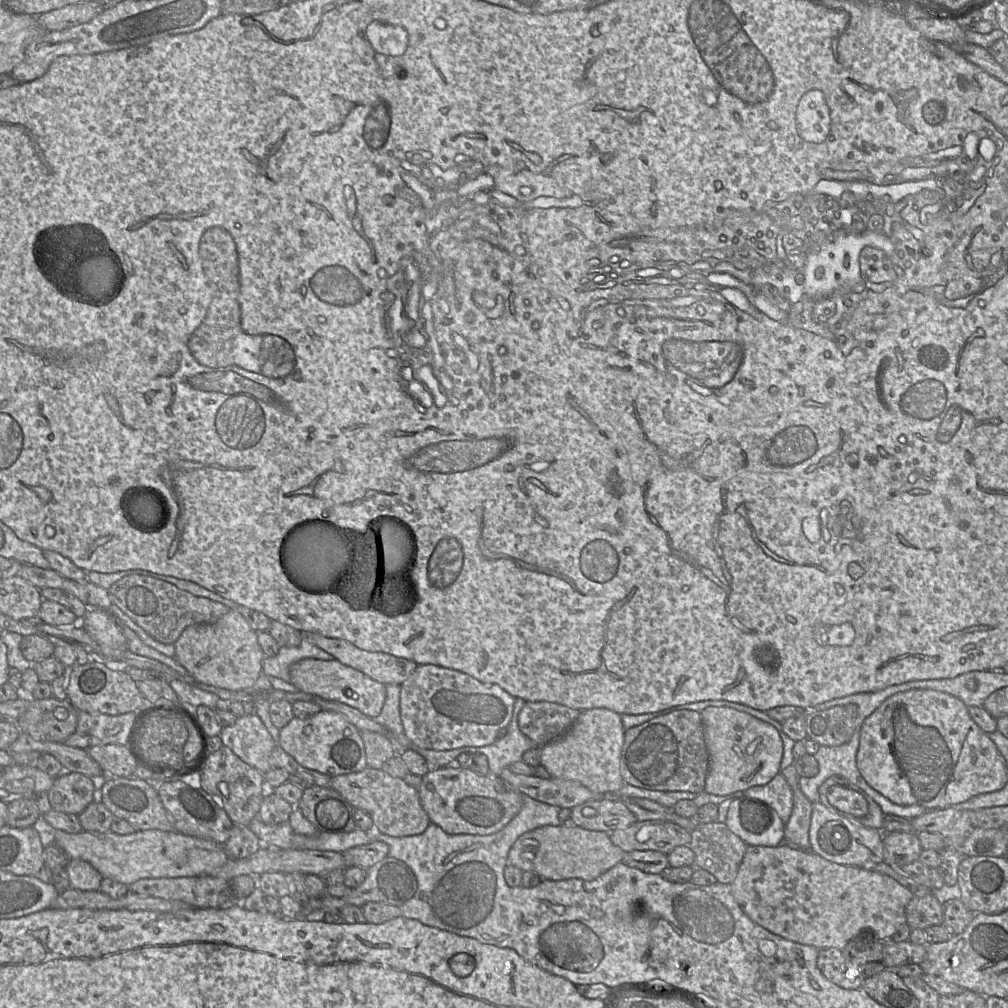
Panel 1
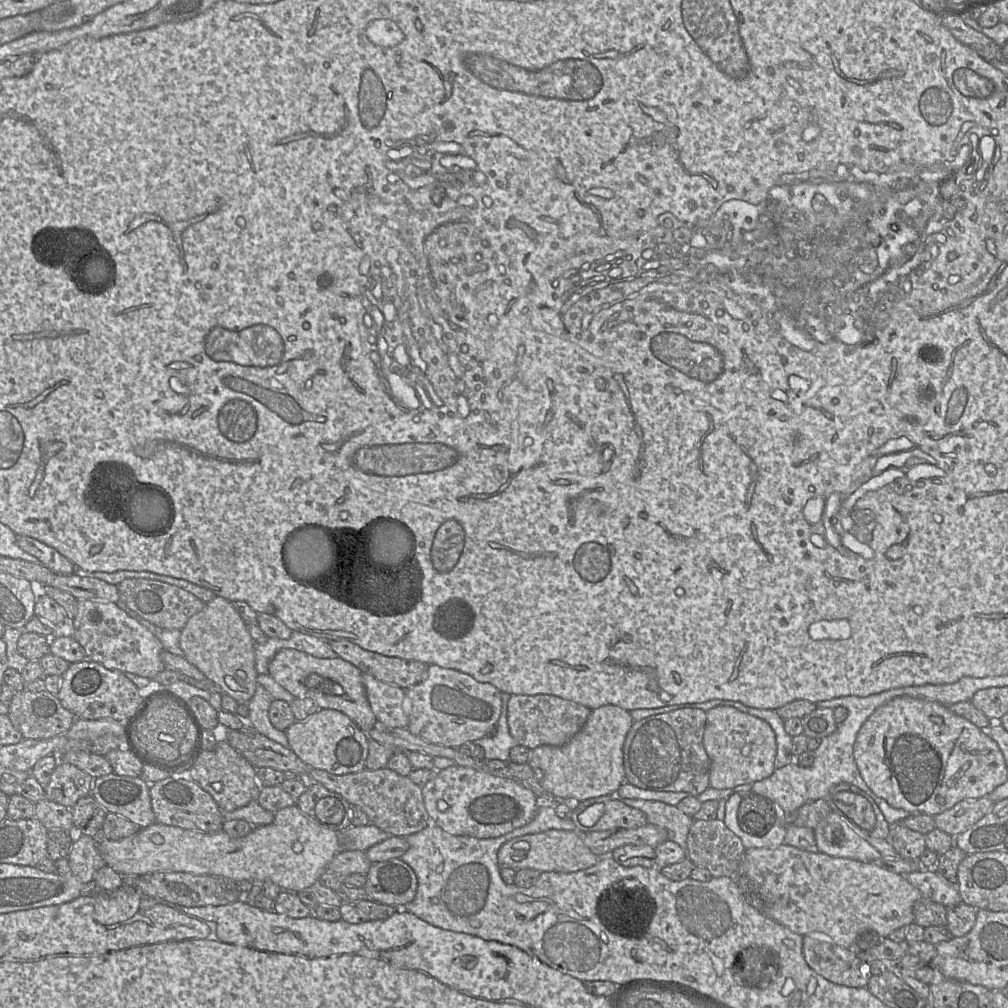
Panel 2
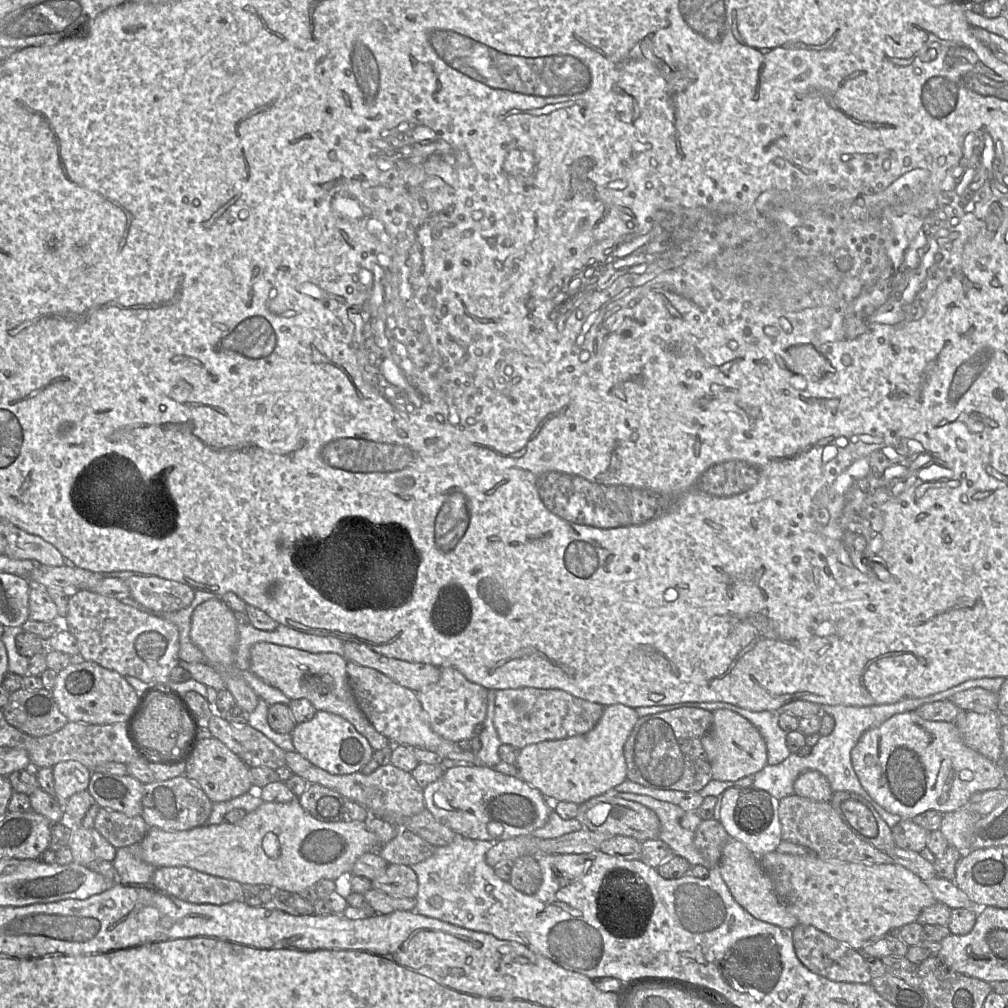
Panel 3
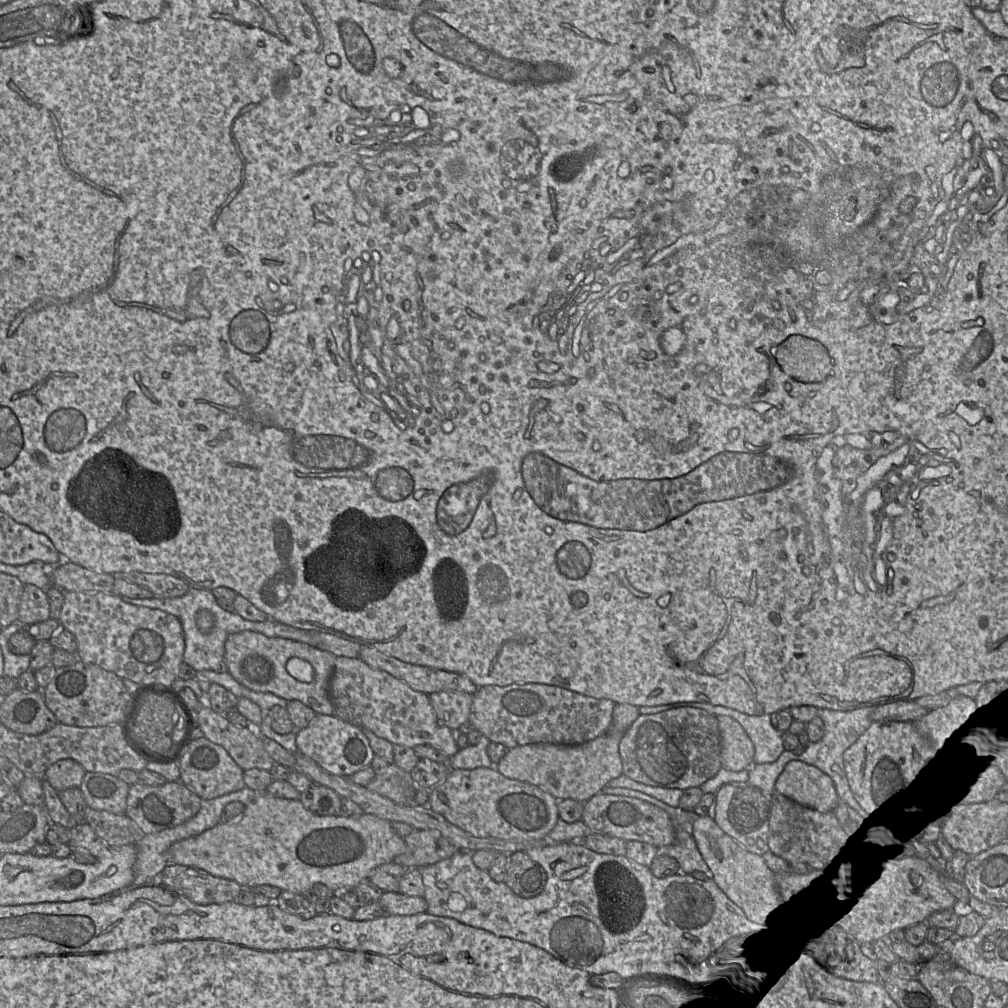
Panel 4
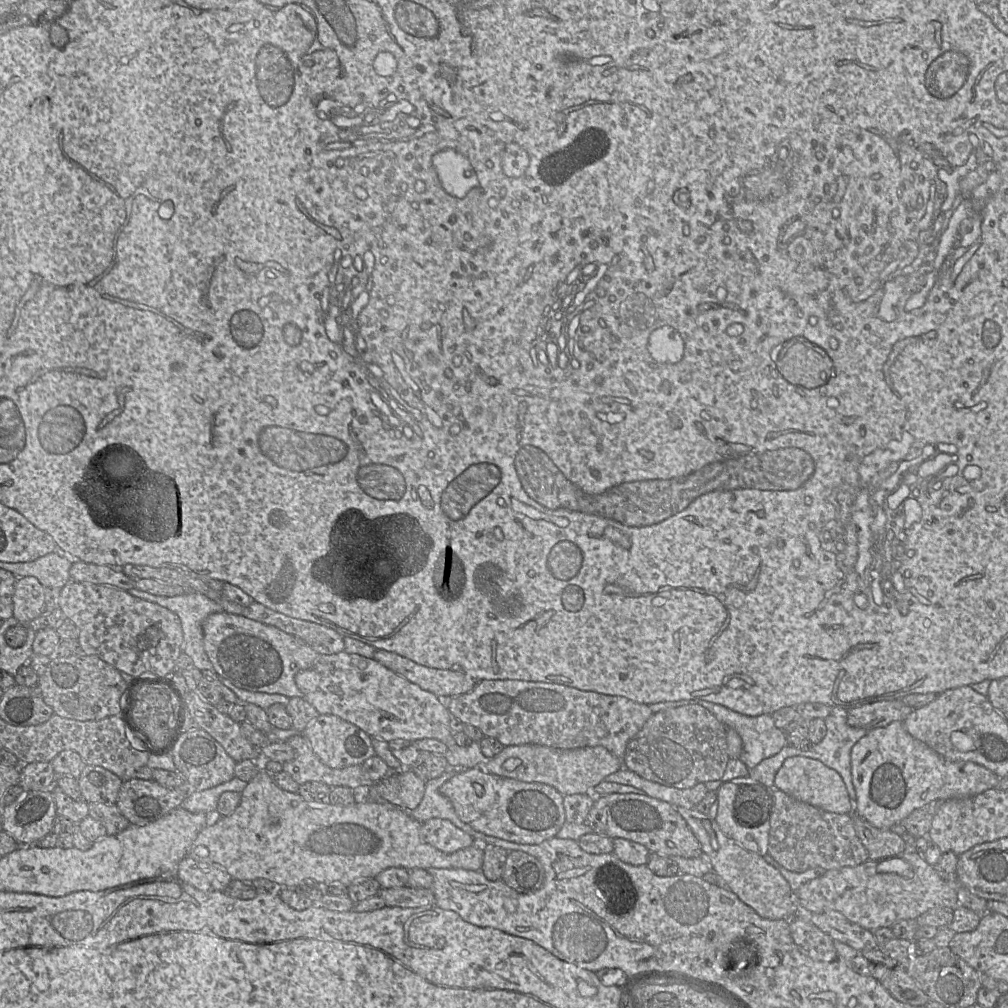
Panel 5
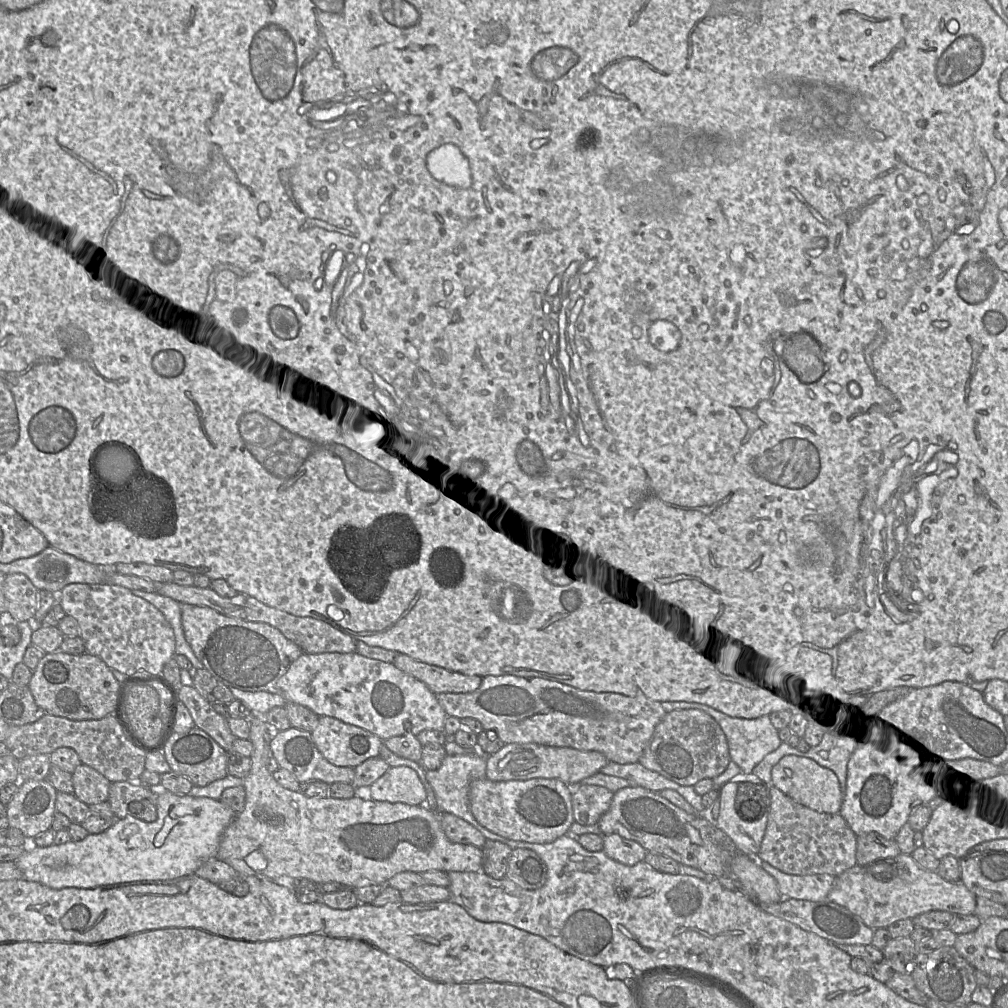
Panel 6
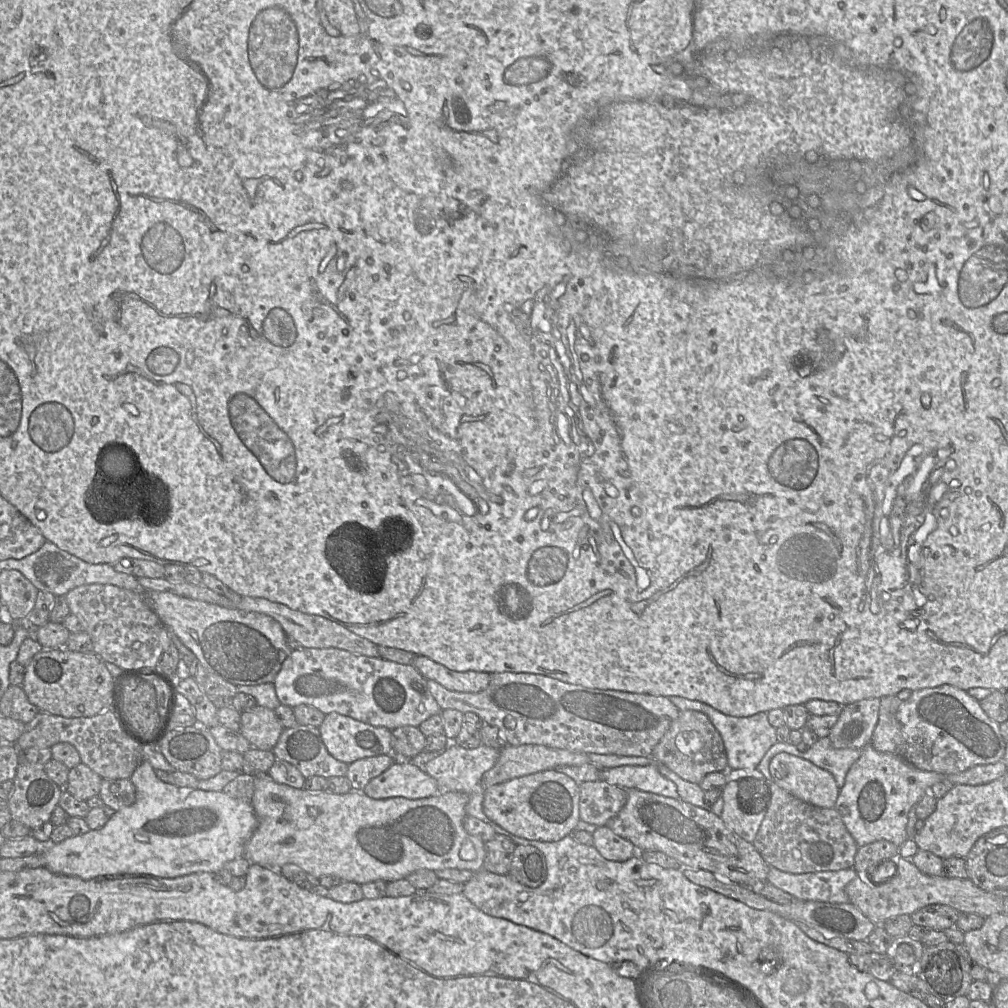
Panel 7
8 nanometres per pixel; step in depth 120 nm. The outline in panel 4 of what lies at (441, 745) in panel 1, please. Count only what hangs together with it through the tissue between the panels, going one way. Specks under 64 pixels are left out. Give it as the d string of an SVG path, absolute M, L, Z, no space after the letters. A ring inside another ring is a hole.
M441 691L428 695L439 724L458 731L468 722L473 695L459 691Z

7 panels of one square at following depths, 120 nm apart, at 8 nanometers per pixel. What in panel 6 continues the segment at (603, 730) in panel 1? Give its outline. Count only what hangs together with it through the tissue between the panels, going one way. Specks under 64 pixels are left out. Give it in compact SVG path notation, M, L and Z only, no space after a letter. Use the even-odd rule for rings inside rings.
M535 743L504 744L496 753L486 757L486 778L491 781L526 781L533 778L559 779L576 787L581 780L600 772L608 759L597 751L584 751L570 747L555 747Z

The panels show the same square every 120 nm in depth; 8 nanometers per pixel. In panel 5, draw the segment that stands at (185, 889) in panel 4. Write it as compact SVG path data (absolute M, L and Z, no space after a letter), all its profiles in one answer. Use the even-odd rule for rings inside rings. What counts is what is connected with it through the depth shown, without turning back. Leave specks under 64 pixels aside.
M186 856L178 866L183 866L183 879L180 879L180 881L188 883L202 891L224 891L233 880L231 875L224 869L202 861L196 861L190 856Z

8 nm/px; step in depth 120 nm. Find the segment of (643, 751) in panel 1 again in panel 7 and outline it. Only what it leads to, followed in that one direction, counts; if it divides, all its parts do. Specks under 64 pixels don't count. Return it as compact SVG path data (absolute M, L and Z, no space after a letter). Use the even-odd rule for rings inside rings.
M693 710L680 711L650 757L666 765L682 779L696 784L709 773L728 771L727 754L720 733L704 713Z

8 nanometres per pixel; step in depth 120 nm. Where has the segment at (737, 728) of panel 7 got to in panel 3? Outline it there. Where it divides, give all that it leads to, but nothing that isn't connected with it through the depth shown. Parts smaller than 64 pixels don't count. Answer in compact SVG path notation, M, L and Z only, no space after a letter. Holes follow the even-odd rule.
M679 702L677 704L635 708L639 717L657 714L680 707L695 707L714 712L718 709L733 711L750 721L760 732L767 748L767 764L783 762L791 752L786 745L786 732L778 724L779 711L754 712L726 702Z

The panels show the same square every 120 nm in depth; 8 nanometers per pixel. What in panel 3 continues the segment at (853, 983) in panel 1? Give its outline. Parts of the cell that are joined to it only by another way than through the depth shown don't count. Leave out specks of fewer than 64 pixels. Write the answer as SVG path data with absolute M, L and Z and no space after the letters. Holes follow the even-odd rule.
M798 924L792 929L795 953L801 963L811 972L835 982L871 982L872 976L861 950L855 950L812 925Z

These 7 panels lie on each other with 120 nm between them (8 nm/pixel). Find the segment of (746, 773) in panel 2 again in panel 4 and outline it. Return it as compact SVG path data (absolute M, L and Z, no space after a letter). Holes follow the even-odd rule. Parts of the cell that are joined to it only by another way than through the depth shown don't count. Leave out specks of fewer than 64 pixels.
M716 716L721 738L722 767L738 772L754 764L755 748L743 727L727 716Z

